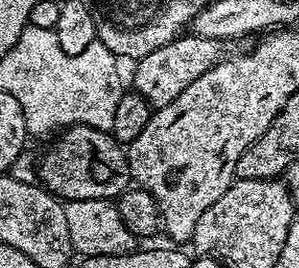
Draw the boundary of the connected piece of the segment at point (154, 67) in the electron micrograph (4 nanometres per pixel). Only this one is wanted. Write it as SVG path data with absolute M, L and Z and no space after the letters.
M192 32L185 33L179 38L170 40L170 44L162 44L162 48L154 48L145 58L135 63L136 75L132 82L135 93L144 97L153 108L159 108L170 104L170 100L178 100L183 90L194 84L202 72L210 72L225 57L225 43L218 39L206 39L197 37Z

